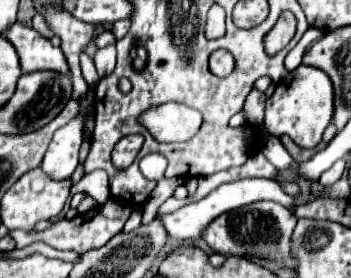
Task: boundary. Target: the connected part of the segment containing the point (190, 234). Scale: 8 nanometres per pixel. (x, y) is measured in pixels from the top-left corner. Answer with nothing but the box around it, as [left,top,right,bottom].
[163,179,293,245]

